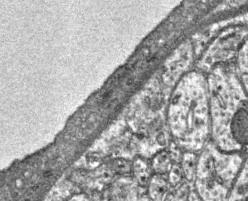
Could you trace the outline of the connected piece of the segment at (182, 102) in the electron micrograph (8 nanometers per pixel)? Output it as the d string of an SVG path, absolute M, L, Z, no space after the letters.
M192 69L175 86L167 108L167 123L174 140L183 151L199 153L210 139L210 112L206 74Z

